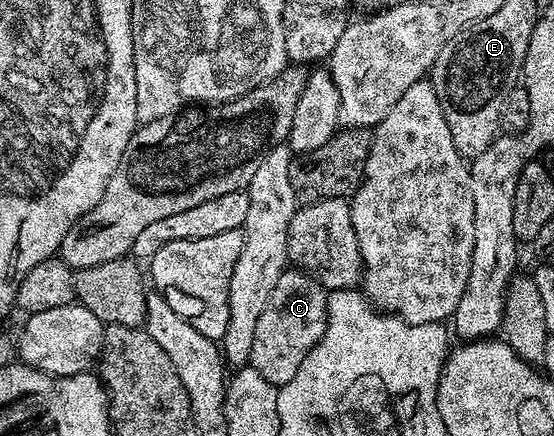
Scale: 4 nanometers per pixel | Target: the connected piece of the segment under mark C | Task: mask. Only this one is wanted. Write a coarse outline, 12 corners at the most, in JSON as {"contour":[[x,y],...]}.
{"contour":[[285,269],[248,361],[277,388],[322,340],[328,295]]}

